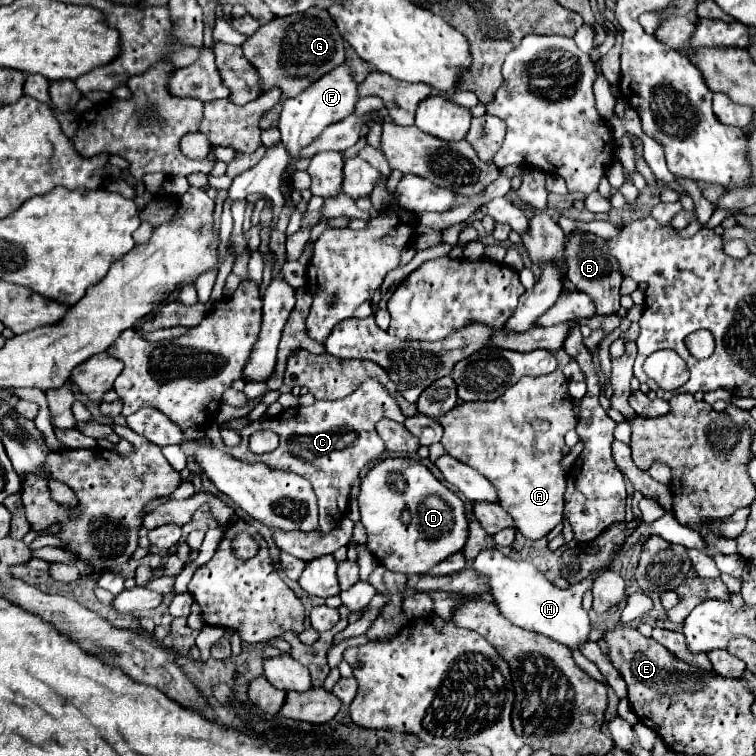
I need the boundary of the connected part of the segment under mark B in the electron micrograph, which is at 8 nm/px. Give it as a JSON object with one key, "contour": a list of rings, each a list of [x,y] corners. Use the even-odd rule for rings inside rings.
{"contour":[[[573,232],[567,236],[567,248],[565,248],[565,256],[569,260],[569,270],[567,270],[567,280],[581,292],[589,294],[597,306],[597,314],[601,316],[611,316],[617,314],[617,310],[621,308],[619,304],[619,286],[623,282],[621,272],[619,272],[619,264],[617,260],[613,260],[613,256],[609,254],[609,248],[605,244],[603,238],[595,236],[595,234],[583,234],[583,232]]]}

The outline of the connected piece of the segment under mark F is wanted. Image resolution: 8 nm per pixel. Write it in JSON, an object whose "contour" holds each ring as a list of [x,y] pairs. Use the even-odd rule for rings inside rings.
{"contour":[[[341,64],[333,72],[327,72],[325,76],[321,76],[317,82],[313,82],[309,88],[305,88],[299,96],[283,100],[279,130],[281,130],[281,142],[285,144],[285,148],[291,154],[291,162],[299,160],[301,148],[311,144],[321,134],[323,128],[353,114],[357,100],[359,100],[357,82],[353,80],[347,64]]]}

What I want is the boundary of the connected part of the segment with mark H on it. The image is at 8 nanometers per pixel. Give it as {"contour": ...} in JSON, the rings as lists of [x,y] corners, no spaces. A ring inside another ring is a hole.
{"contour":[[[493,546],[481,550],[481,554],[475,558],[473,568],[491,580],[491,594],[495,596],[501,614],[509,618],[513,624],[549,636],[551,640],[565,644],[569,650],[579,650],[589,640],[591,626],[587,612],[581,608],[581,596],[587,588],[593,586],[591,578],[561,590],[555,584],[551,584],[533,564],[511,560]]]}

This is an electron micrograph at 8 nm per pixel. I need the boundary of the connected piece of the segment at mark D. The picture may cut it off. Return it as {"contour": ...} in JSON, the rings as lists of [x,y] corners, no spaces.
{"contour":[[[387,458],[369,468],[369,472],[361,480],[359,512],[361,522],[369,534],[369,552],[393,572],[425,574],[447,556],[459,552],[467,542],[469,524],[465,518],[465,506],[461,498],[447,486],[443,486],[425,464],[411,458]]]}

